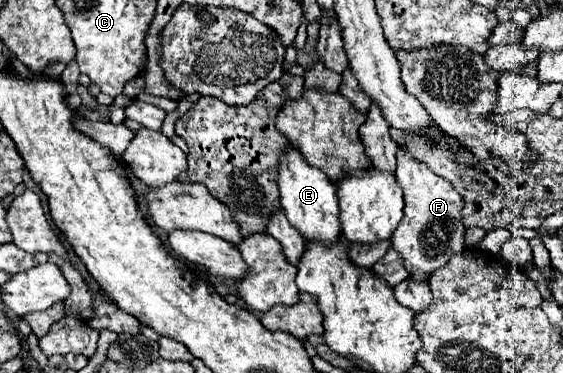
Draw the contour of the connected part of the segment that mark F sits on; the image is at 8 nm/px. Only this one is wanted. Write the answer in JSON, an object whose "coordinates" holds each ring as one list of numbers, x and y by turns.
{"coordinates":[[405,149,397,151,395,177,403,187,405,215,393,231,393,249,403,257,405,269,417,281,425,281,435,269,443,267,453,255,465,249,465,225,461,221,463,197,449,181,435,175,423,161,409,157]]}

